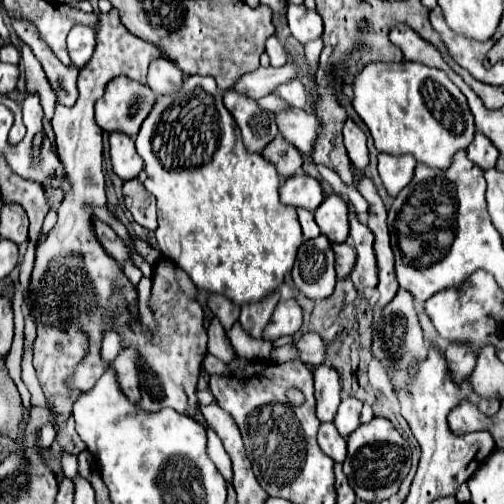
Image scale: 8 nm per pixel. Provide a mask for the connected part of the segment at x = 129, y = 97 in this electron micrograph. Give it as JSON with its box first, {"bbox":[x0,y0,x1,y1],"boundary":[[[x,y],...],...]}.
{"bbox":[96,75,156,137],"boundary":[[[120,75],[106,85],[104,95],[96,101],[96,121],[106,133],[120,131],[120,133],[134,137],[134,135],[138,135],[142,121],[150,115],[154,101],[156,101],[156,95],[152,93],[152,89],[148,89],[148,85],[142,85],[138,81],[132,81],[124,75]]]}

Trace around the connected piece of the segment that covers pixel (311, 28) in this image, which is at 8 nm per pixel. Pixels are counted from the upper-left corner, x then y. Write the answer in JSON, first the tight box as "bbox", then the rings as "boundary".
{"bbox":[288,3,322,45],"boundary":[[[294,3],[288,5],[288,25],[290,25],[292,35],[302,45],[306,45],[312,39],[318,39],[322,31],[320,15],[316,11],[306,9],[304,5],[294,5]]]}

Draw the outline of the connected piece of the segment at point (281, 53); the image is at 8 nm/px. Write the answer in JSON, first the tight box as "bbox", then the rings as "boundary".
{"bbox":[265,35,286,67],"boundary":[[[272,35],[265,43],[266,53],[270,55],[270,63],[272,67],[280,67],[286,63],[286,51],[284,47],[280,45],[279,38],[276,35]]]}

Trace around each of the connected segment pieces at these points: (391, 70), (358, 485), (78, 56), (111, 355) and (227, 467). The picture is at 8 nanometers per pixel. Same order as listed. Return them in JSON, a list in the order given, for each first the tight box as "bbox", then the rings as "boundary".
[{"bbox":[354,61,474,169],"boundary":[[[402,61],[402,63],[370,63],[364,67],[354,81],[354,101],[356,113],[362,117],[366,127],[372,133],[374,145],[382,153],[402,155],[410,153],[418,163],[424,163],[434,169],[448,169],[452,165],[452,157],[456,151],[466,149],[474,139],[474,117],[466,105],[466,97],[460,89],[448,79],[448,75],[440,69],[426,67],[418,61]]]},{"bbox":[344,417,410,503],"boundary":[[[374,417],[370,423],[360,425],[356,433],[348,437],[348,457],[344,461],[344,473],[358,499],[368,503],[380,503],[398,493],[400,483],[410,471],[410,449],[404,437],[384,417]]]},{"bbox":[68,25,96,69],"boundary":[[[76,25],[70,35],[68,35],[68,53],[70,53],[70,59],[72,59],[72,65],[82,69],[88,59],[92,57],[94,53],[94,47],[96,47],[96,41],[94,41],[94,31],[88,29],[86,25]]]},{"bbox":[102,329,122,363],"boundary":[[[108,329],[106,335],[104,335],[104,341],[102,341],[102,357],[104,357],[104,361],[112,363],[120,351],[122,351],[120,335],[114,329]]]},{"bbox":[206,433,232,483],"boundary":[[[208,433],[206,451],[208,451],[208,457],[212,459],[212,463],[218,467],[218,471],[224,475],[224,479],[228,483],[232,483],[232,463],[230,463],[230,457],[228,457],[222,441],[216,437],[216,433]]]}]

